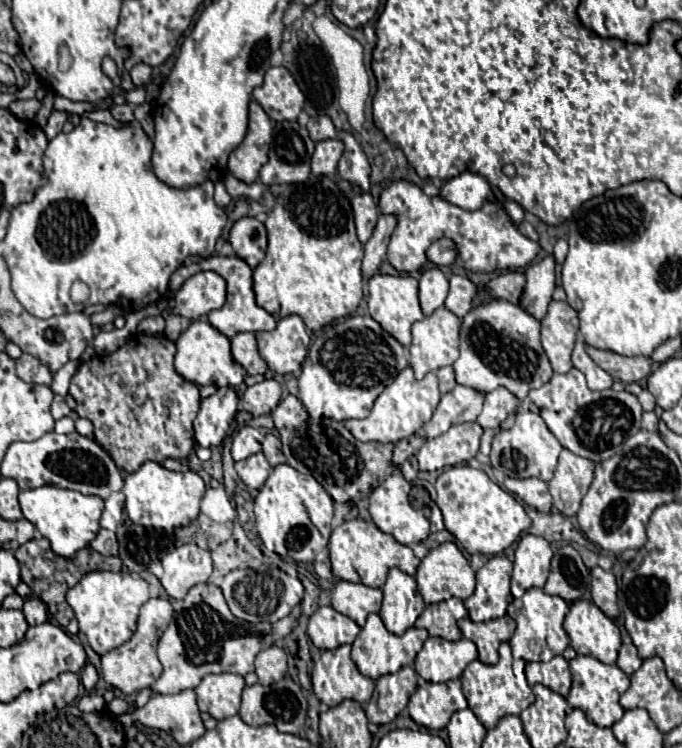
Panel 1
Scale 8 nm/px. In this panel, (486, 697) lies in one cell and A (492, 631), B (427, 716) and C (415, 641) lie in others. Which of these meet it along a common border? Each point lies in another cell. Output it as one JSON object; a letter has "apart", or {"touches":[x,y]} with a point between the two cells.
{"A":{"touches":[498,654]},"B":{"touches":[463,692]},"C":"apart"}

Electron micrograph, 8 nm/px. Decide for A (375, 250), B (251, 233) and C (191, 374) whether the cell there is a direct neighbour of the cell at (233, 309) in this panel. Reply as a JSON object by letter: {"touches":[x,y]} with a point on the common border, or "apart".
{"A":"apart","B":{"touches":[244,261]},"C":{"touches":[218,330]}}

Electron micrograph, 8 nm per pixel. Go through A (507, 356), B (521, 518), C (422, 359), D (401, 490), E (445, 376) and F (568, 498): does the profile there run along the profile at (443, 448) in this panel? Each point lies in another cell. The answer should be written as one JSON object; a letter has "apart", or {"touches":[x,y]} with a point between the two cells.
{"A":"apart","B":{"touches":[460,464]},"C":"apart","D":"apart","E":"apart","F":"apart"}

